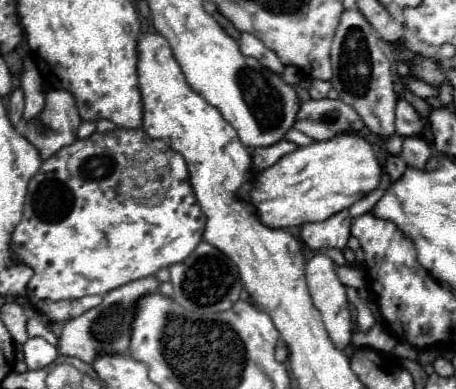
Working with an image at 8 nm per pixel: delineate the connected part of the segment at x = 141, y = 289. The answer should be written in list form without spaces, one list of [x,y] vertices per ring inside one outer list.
[[[155,277],[137,279],[133,283],[119,287],[119,289],[113,289],[111,293],[107,293],[103,297],[103,303],[99,307],[93,307],[93,309],[85,311],[81,317],[69,319],[65,323],[63,333],[57,341],[57,351],[67,357],[77,357],[85,363],[93,363],[97,353],[101,353],[101,351],[105,351],[105,353],[127,351],[129,339],[131,339],[131,321],[133,321],[135,303],[139,297],[143,297],[147,293],[155,293],[157,289],[159,289],[159,281]]]

